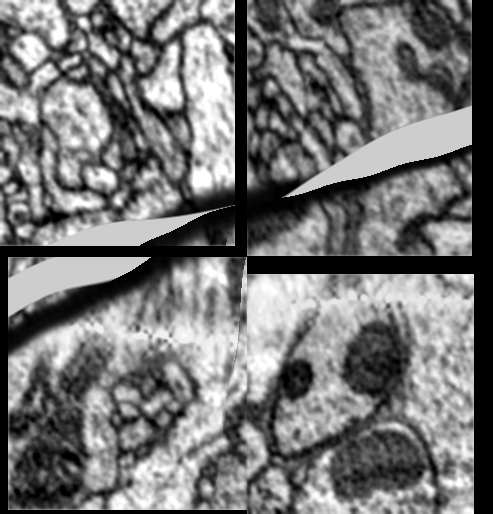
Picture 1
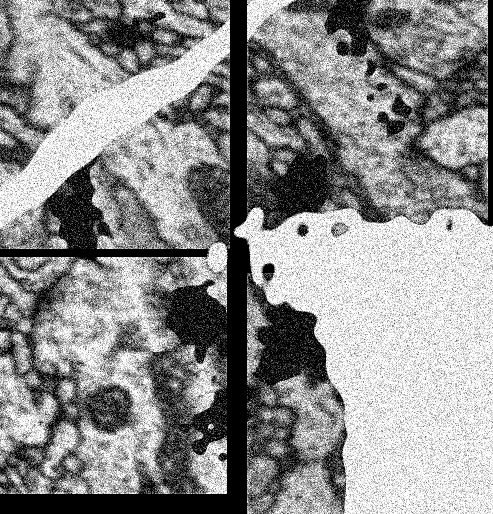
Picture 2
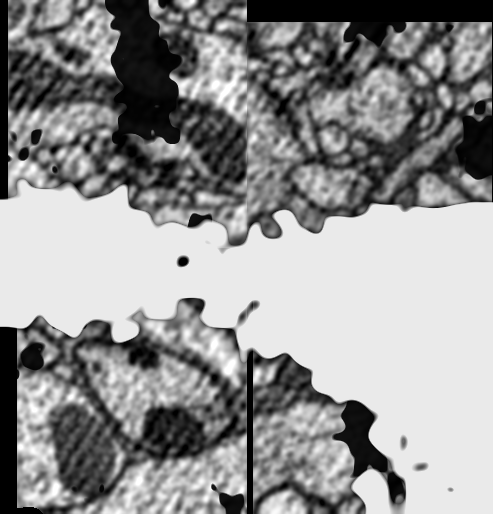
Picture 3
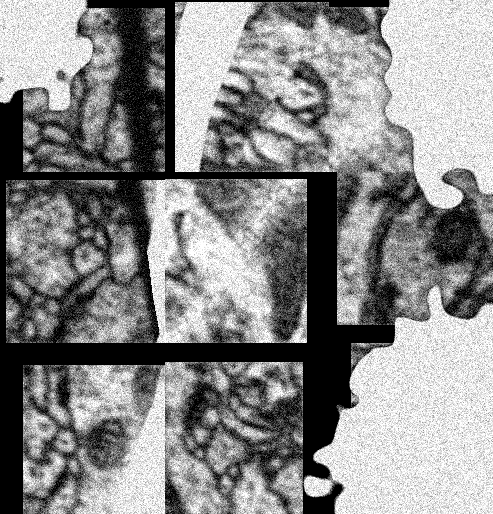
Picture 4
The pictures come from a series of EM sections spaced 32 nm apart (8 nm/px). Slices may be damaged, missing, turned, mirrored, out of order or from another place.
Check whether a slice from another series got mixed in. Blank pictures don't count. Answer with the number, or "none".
none

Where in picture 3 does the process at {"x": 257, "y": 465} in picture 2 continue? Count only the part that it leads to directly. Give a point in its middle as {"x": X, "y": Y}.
{"x": 76, "y": 165}

